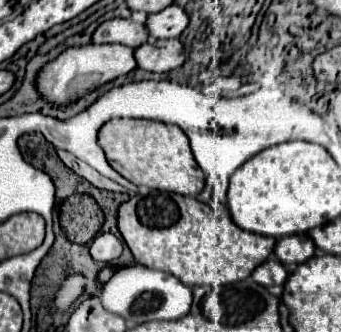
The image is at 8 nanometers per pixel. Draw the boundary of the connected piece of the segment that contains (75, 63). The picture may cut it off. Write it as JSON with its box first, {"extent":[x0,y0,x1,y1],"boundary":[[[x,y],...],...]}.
{"extent":[35,43,135,107],"boundary":[[[87,43],[87,45],[77,45],[77,47],[67,47],[65,51],[61,51],[55,59],[47,61],[37,77],[35,77],[35,89],[41,97],[41,101],[49,103],[51,107],[67,107],[65,101],[65,85],[77,77],[77,75],[87,75],[87,73],[99,73],[101,75],[101,83],[105,85],[121,75],[127,75],[129,71],[133,71],[135,65],[135,57],[133,51],[129,47],[117,45],[117,43],[105,43],[105,45],[95,45],[95,43]]]}

